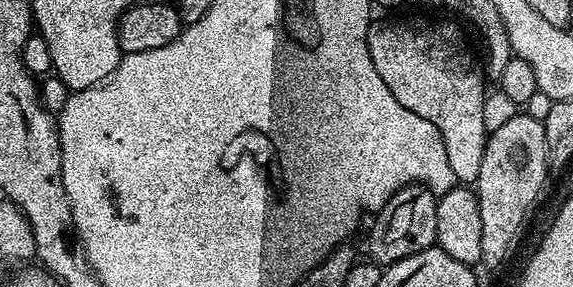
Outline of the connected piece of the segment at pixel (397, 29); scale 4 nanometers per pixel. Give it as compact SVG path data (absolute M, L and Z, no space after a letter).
M396 20L385 28L369 27L368 49L378 78L386 82L386 90L406 110L414 110L418 118L426 118L442 134L446 159L454 169L456 181L464 186L475 185L488 141L482 118L485 77L482 72L480 77L479 70L472 65L460 41L459 30L452 24L411 24L408 20Z

